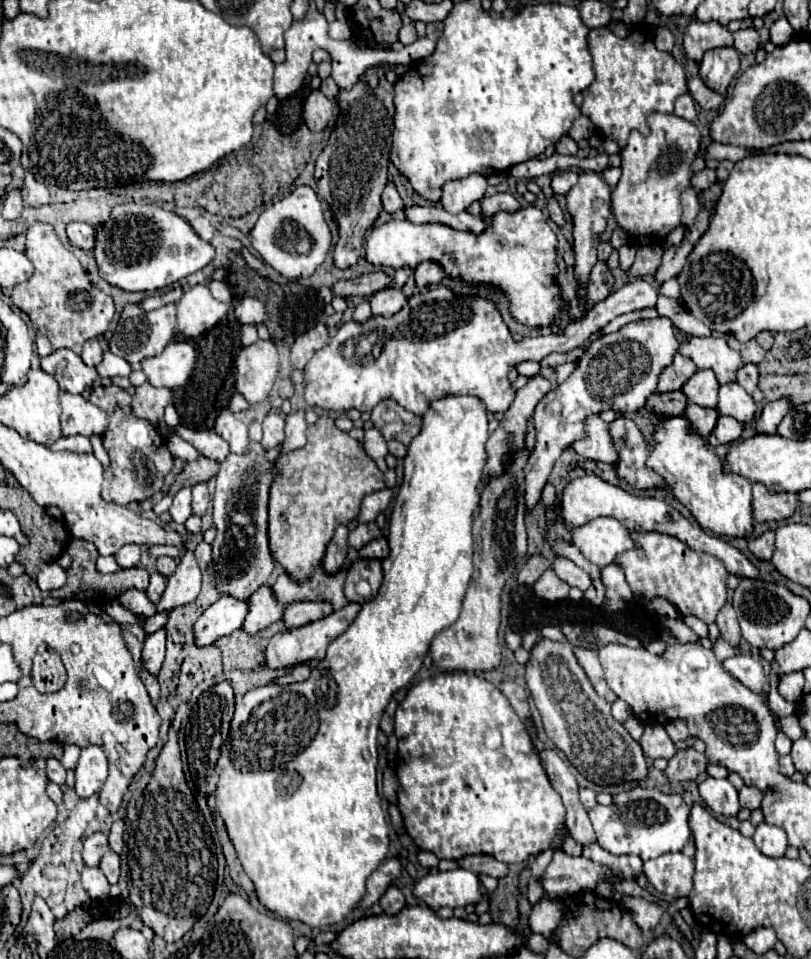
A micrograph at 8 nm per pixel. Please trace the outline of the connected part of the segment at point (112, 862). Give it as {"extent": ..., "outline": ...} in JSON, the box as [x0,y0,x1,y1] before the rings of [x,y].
{"extent":[99,851,119,883],"outline":[[[107,851],[99,863],[101,871],[109,879],[109,883],[117,883],[119,879],[119,855],[115,851]]]}

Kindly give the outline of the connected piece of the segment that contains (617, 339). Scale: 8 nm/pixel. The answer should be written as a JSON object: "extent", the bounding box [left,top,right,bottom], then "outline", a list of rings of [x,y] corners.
{"extent":[525,317,679,513],"outline":[[[667,317],[627,323],[617,333],[603,335],[589,345],[587,353],[579,361],[579,367],[569,375],[569,379],[549,391],[535,407],[533,425],[537,431],[537,447],[525,465],[527,513],[539,503],[553,463],[559,459],[563,449],[585,437],[585,419],[601,413],[603,409],[613,409],[617,413],[643,409],[647,397],[655,393],[659,373],[673,361],[677,349],[679,343],[675,337],[675,325]]]}

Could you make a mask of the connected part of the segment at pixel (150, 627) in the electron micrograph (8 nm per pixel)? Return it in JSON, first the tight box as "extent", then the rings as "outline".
{"extent":[143,611,167,635],"outline":[[[167,611],[165,613],[155,613],[153,617],[149,617],[149,619],[145,619],[145,623],[143,623],[143,631],[147,633],[147,635],[151,635],[151,633],[155,633],[155,631],[159,631],[159,629],[163,629],[165,627],[165,623],[167,623]]]}

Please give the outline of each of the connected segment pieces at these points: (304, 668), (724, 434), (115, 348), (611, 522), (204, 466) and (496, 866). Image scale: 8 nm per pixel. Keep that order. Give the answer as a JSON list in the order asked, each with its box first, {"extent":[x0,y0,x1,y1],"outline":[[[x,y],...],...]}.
[{"extent":[277,663,311,685],"outline":[[[300,663],[291,668],[289,675],[284,675],[277,679],[277,683],[281,685],[291,684],[295,682],[302,682],[309,678],[311,668],[307,663]]]},{"extent":[707,417,743,447],"outline":[[[719,417],[707,443],[711,447],[717,447],[721,443],[733,443],[741,437],[741,431],[743,431],[743,425],[739,421],[735,421],[733,417]]]},{"extent":[109,303,177,363],"outline":[[[129,303],[129,305],[125,305],[121,319],[119,319],[119,325],[117,325],[117,329],[109,341],[111,353],[127,359],[129,363],[159,355],[165,349],[165,345],[173,339],[175,325],[177,325],[177,317],[175,317],[175,305],[173,303],[165,305],[161,309],[155,309],[155,311],[143,311],[139,305]]]},{"extent":[571,517,635,569],"outline":[[[599,517],[571,531],[571,541],[581,553],[601,569],[617,559],[617,555],[635,547],[631,531],[615,517]]]},{"extent":[169,457,219,497],"outline":[[[199,457],[197,461],[191,461],[185,465],[185,469],[177,475],[175,483],[171,485],[169,489],[169,495],[173,497],[181,487],[193,487],[197,483],[205,483],[209,481],[211,477],[217,475],[217,469],[219,469],[219,463],[213,461],[213,459],[207,459],[207,457]]]},{"extent":[459,855,507,877],"outline":[[[469,855],[459,859],[459,867],[469,869],[473,873],[487,873],[491,877],[505,877],[507,875],[507,865],[497,861],[493,855]]]}]

